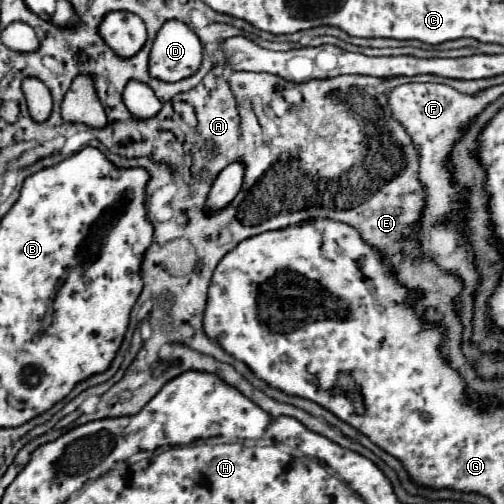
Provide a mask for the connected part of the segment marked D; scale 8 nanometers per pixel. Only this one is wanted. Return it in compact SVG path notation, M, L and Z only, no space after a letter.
M167 21L153 43L149 73L161 81L179 81L191 77L201 65L203 45L185 23Z

